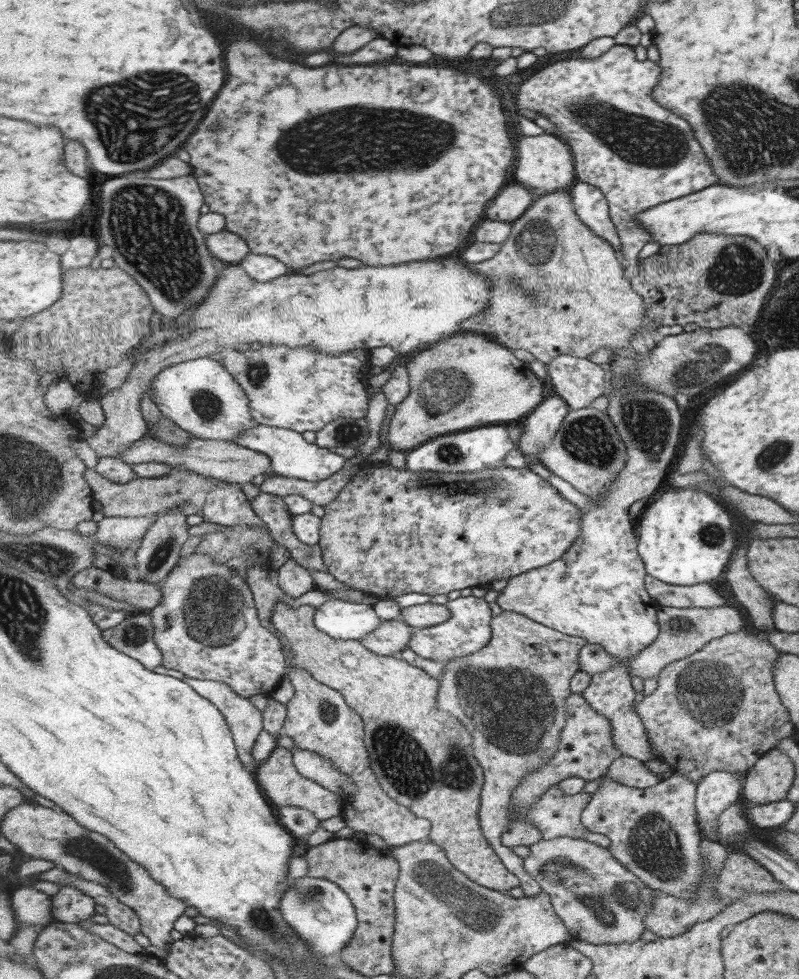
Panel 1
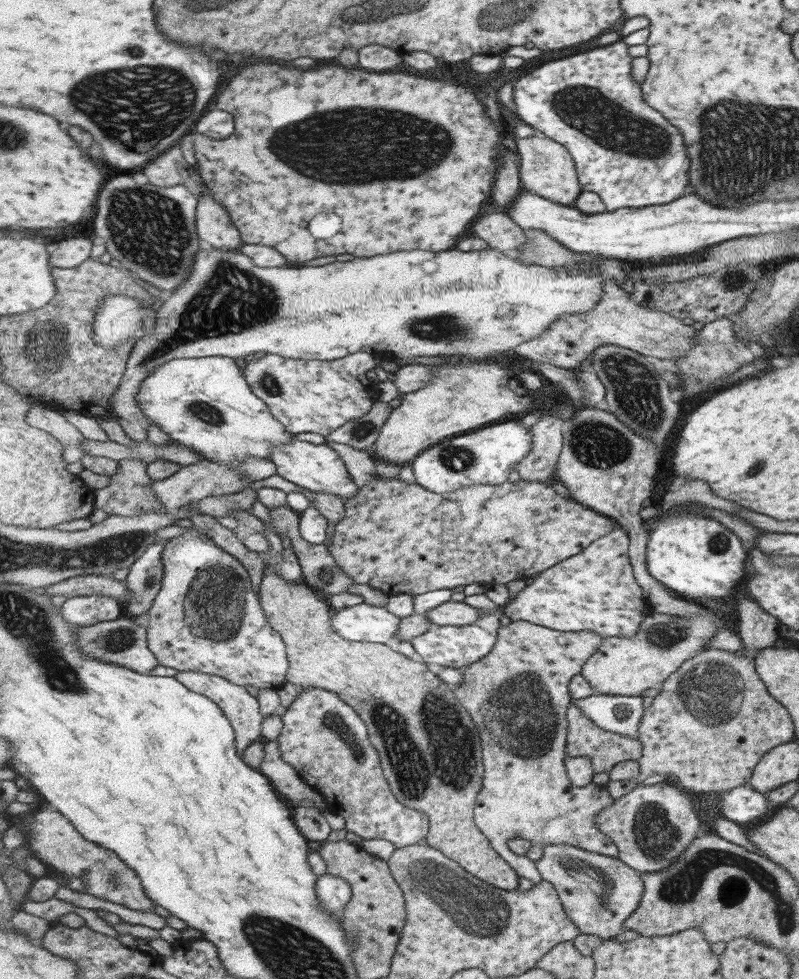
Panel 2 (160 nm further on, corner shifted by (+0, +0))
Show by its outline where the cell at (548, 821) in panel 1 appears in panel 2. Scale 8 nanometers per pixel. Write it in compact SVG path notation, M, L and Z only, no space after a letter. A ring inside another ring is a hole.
M527 620L512 621L511 624L501 627L498 633L498 642L494 646L494 650L491 651L486 658L467 666L465 673L463 673L463 683L461 683L459 687L453 687L456 695L459 696L459 700L461 700L461 704L471 713L470 715L478 724L479 730L482 733L482 747L484 748L486 769L482 788L483 792L478 796L479 806L476 807L477 810L475 810L474 814L478 827L490 840L493 848L518 872L518 875L532 881L535 885L539 884L545 878L543 878L536 861L531 860L528 856L519 856L510 849L510 840L512 838L542 841L546 845L570 844L571 846L577 846L589 852L597 852L605 856L619 858L620 850L618 844L615 844L615 841L597 826L598 816L606 808L615 804L616 798L613 798L613 796L609 794L606 785L600 785L595 782L583 788L575 788L566 767L566 745L568 744L569 728L568 711L570 710L573 699L570 693L570 682L575 675L581 674L583 667L586 666L586 662L599 650L599 647L602 646L602 642L605 639L604 636L593 631L563 632L559 629L546 627L545 625L533 624Z

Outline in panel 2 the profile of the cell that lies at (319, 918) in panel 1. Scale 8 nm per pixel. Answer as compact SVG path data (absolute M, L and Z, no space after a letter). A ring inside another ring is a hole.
M325 873L318 878L318 897L322 907L335 916L343 926L344 910L351 902L354 888L343 877Z

